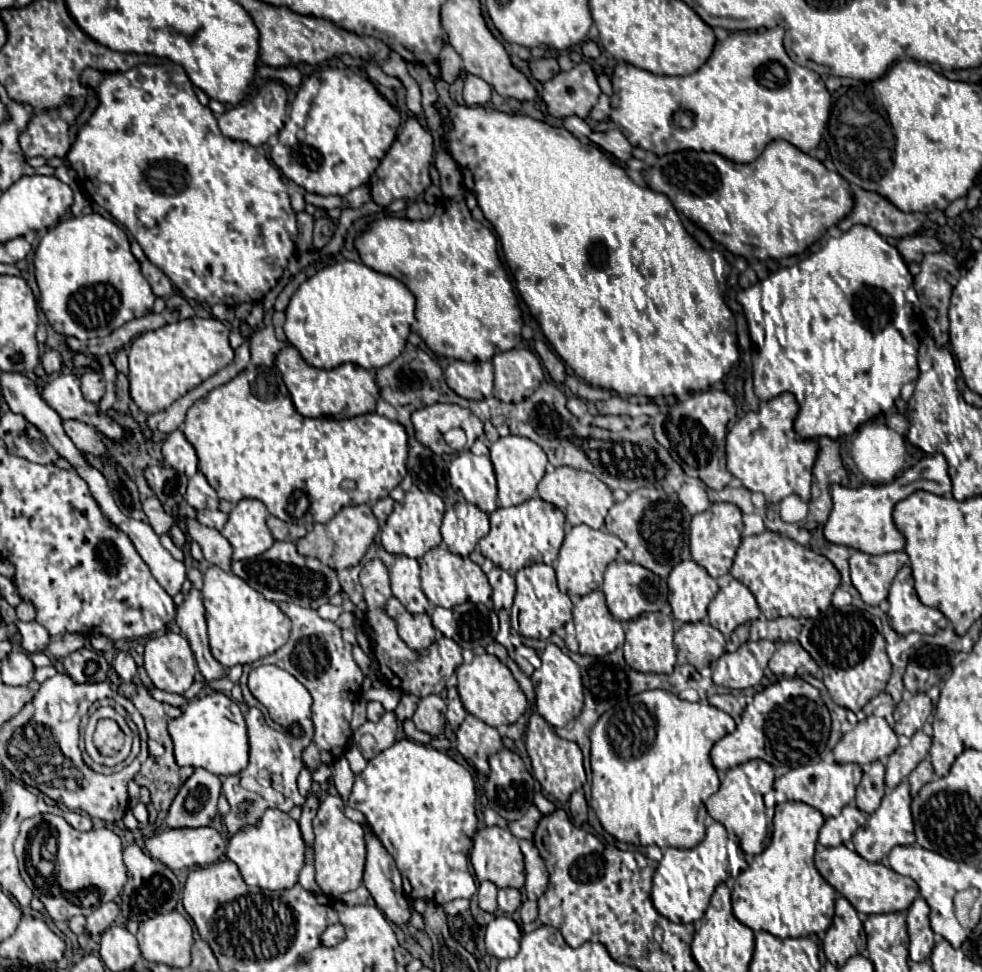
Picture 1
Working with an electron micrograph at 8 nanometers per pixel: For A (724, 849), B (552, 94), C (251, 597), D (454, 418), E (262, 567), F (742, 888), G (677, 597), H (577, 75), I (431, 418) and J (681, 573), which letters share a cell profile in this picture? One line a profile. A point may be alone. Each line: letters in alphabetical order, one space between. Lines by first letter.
A
B H
C
D I
E
F
G J

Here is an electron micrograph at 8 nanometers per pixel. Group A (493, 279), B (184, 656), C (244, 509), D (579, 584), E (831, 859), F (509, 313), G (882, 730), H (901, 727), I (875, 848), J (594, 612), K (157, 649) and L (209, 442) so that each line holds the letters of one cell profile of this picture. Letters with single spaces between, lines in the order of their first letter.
A F
B K
C
D
E
G
H
I
J
L

